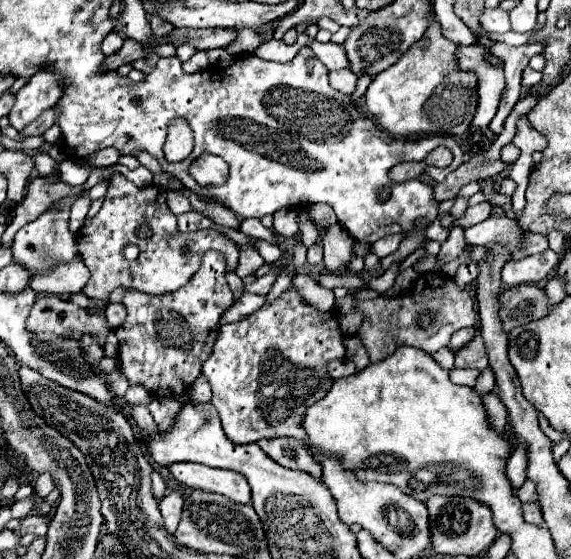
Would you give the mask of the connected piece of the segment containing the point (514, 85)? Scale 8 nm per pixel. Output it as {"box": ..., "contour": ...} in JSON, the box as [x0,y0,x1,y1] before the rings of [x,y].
{"box":[491,41,543,113],"contour":[[[535,41],[535,43],[525,43],[525,45],[519,45],[519,47],[495,43],[491,47],[491,53],[505,63],[505,79],[507,79],[507,87],[505,87],[505,93],[501,97],[501,105],[499,105],[497,111],[501,111],[501,113],[511,111],[515,107],[515,103],[519,101],[521,73],[527,67],[527,63],[533,55],[543,53],[543,49],[539,49],[537,45],[541,45],[541,43]]]}

